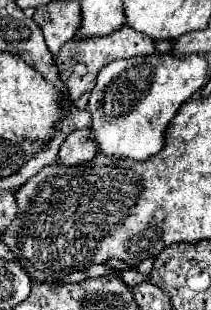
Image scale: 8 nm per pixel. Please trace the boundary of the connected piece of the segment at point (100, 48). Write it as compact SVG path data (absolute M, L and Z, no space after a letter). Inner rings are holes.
M123 24L123 28L119 28L119 32L113 32L111 36L89 36L83 40L69 40L63 46L63 50L59 50L53 56L53 62L59 70L59 78L63 80L73 106L79 110L87 110L89 94L91 94L91 90L95 86L95 78L103 66L107 66L111 60L129 58L129 56L145 56L151 52L155 52L153 40L149 36L143 36L135 30L131 30L127 24Z

